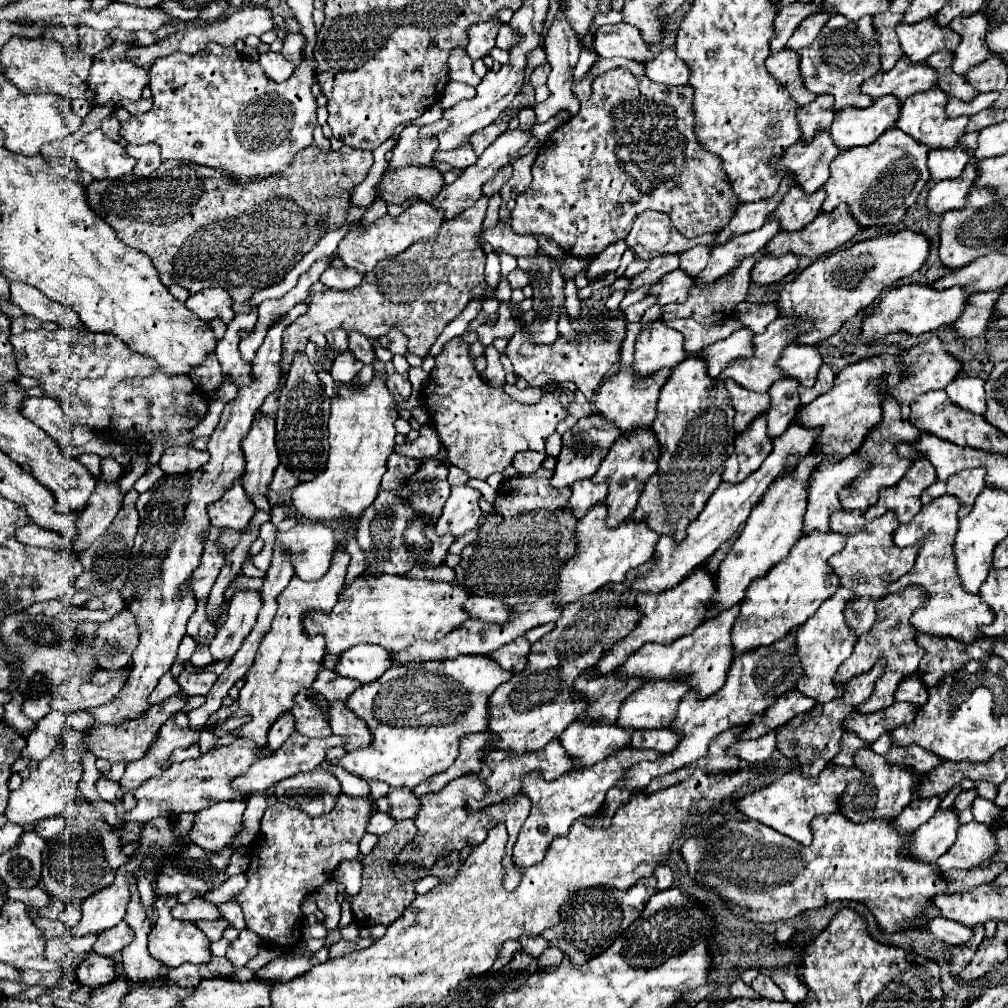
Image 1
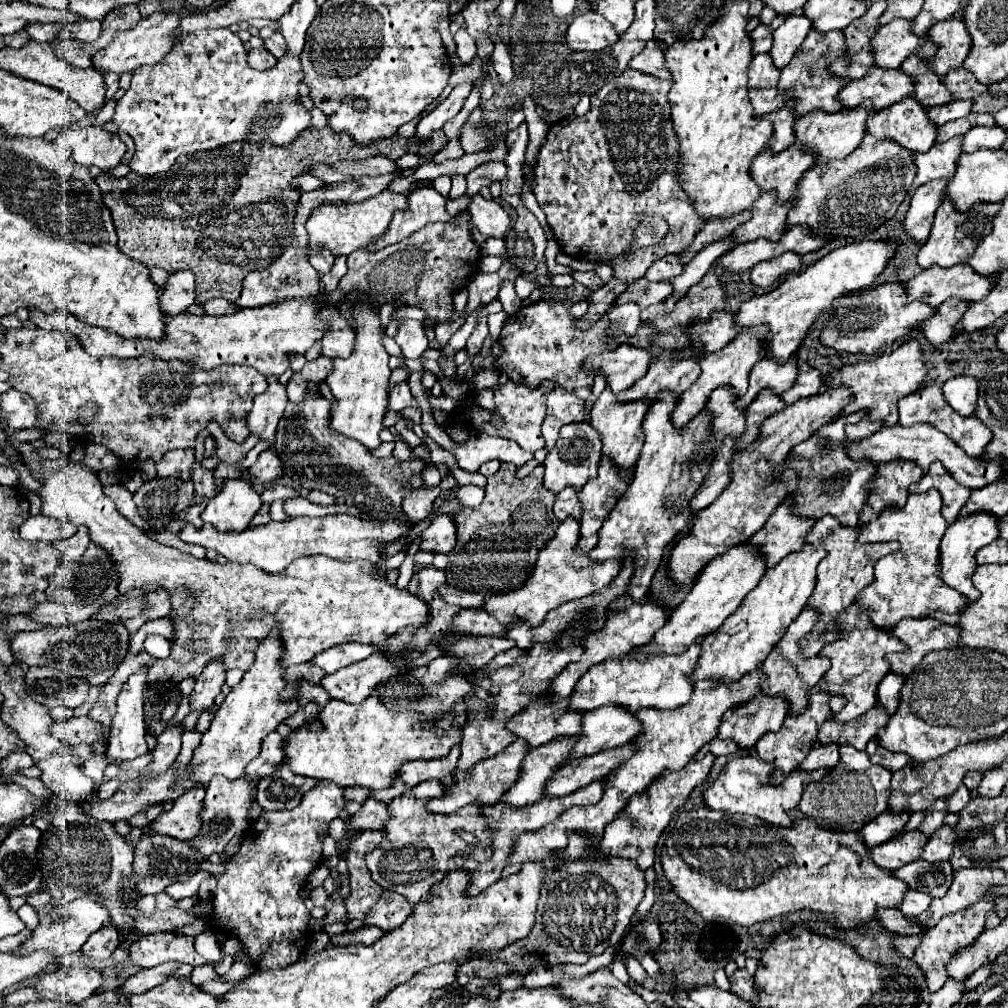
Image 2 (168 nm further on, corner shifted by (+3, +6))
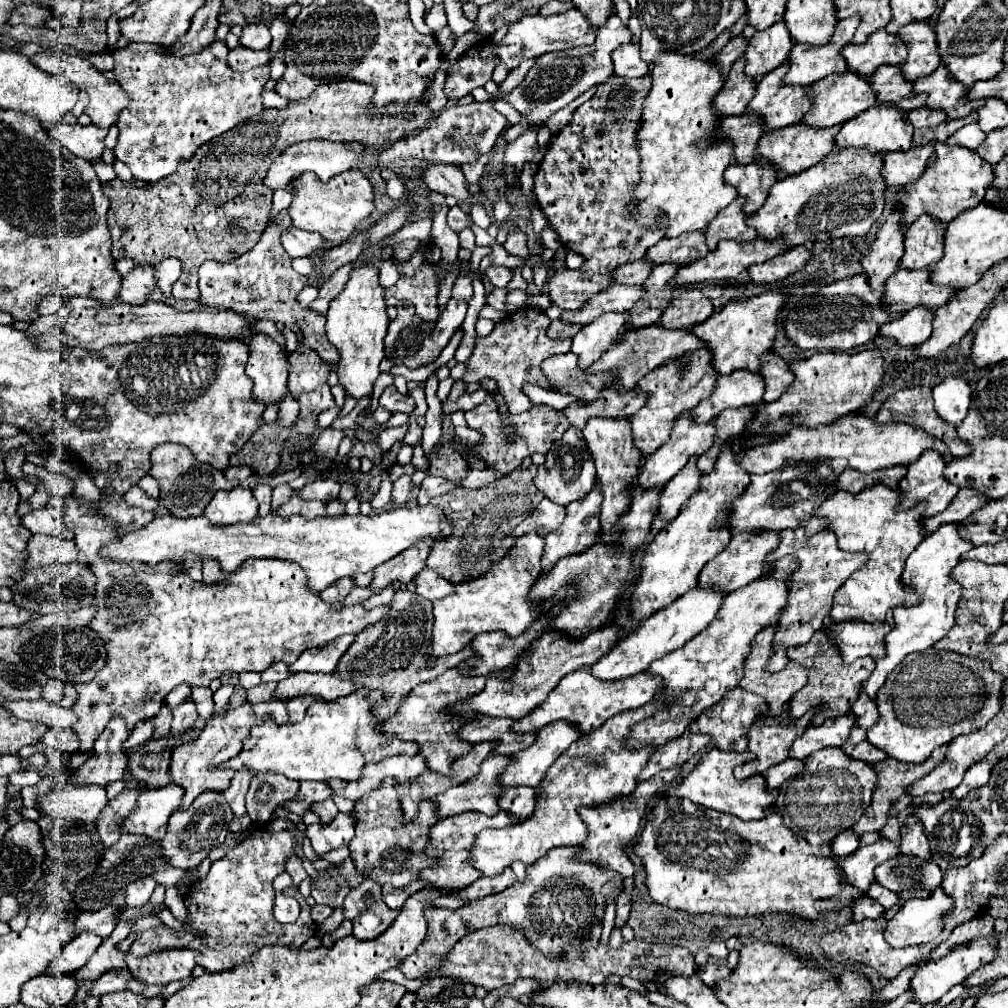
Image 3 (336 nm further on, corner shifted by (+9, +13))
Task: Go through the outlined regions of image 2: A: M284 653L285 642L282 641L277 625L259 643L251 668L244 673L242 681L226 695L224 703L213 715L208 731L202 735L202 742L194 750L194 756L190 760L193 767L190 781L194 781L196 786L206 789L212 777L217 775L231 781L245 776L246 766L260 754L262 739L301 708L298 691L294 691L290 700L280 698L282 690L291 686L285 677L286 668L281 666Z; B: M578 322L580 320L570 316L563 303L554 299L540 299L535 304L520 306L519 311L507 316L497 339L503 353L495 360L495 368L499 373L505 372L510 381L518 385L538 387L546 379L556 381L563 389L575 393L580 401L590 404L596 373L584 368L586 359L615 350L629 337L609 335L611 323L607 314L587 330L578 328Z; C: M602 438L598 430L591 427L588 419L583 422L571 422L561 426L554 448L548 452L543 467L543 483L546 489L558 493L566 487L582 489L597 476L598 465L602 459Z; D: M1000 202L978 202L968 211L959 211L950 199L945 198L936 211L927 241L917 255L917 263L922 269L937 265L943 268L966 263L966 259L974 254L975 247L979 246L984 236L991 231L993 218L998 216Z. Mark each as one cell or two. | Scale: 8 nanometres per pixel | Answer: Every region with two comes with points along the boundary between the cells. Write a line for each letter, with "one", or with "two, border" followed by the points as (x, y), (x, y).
A: one
B: one
C: one
D: one

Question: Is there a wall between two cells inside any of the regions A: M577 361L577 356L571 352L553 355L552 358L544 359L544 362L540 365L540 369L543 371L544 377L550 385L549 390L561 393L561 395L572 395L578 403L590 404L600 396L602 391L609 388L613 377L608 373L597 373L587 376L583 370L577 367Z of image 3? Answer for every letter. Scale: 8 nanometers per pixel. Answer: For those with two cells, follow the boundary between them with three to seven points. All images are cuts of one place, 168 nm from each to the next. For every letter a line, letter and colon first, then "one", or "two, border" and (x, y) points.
A: one

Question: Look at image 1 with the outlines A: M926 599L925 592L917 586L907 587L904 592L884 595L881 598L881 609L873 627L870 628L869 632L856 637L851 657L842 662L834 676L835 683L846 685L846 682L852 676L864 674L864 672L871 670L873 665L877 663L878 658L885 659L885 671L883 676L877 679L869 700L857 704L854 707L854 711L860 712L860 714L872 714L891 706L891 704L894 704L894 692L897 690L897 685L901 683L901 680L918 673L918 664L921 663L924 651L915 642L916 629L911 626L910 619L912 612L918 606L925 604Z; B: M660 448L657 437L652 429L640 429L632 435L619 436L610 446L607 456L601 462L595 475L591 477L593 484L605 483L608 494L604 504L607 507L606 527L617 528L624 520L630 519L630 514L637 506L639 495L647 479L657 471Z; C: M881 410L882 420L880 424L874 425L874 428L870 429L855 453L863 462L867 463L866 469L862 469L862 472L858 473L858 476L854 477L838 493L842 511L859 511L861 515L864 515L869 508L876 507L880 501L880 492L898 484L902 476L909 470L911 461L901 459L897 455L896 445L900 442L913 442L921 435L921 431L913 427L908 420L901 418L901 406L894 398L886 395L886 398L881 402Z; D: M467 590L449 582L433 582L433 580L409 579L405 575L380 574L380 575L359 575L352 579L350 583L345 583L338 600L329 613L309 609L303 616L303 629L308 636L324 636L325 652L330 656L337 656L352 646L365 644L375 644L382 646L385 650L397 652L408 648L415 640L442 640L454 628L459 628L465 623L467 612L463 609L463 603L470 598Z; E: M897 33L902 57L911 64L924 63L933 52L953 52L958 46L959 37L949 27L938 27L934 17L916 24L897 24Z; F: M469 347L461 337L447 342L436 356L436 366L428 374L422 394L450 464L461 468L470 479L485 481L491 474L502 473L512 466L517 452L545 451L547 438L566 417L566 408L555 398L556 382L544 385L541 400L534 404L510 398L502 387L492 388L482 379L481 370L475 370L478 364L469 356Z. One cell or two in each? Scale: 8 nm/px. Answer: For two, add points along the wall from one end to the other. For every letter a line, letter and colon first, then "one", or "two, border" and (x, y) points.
A: one
B: one
C: one
D: one
E: one
F: one

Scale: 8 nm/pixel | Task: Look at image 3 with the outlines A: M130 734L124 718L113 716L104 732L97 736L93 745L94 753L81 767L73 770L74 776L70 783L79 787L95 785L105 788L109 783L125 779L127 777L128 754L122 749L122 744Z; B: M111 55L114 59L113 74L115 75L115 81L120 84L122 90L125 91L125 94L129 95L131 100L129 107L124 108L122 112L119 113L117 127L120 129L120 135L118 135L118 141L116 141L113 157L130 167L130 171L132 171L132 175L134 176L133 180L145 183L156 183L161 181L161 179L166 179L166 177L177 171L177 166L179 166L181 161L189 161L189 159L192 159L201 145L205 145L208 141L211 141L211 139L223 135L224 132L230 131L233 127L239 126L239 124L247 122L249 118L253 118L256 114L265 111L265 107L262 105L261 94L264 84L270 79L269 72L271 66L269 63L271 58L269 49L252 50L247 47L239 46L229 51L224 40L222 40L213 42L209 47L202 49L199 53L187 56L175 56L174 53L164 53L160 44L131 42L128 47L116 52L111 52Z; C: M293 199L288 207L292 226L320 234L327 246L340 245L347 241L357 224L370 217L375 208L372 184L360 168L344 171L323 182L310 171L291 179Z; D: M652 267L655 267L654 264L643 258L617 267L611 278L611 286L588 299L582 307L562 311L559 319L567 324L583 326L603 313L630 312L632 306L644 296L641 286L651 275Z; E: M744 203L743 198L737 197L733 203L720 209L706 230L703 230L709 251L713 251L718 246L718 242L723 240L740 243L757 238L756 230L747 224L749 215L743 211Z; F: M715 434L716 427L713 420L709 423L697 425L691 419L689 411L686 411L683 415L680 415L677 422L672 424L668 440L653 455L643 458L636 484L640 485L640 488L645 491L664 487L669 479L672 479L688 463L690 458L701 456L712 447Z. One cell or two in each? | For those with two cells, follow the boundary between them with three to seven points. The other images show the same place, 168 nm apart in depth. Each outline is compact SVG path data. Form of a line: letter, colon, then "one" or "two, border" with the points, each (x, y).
A: one
B: two, border (229, 51), (226, 54), (226, 63), (235, 70), (247, 71), (253, 66), (268, 64)
C: one
D: two, border (611, 284), (638, 284), (640, 286)
E: one
F: one

